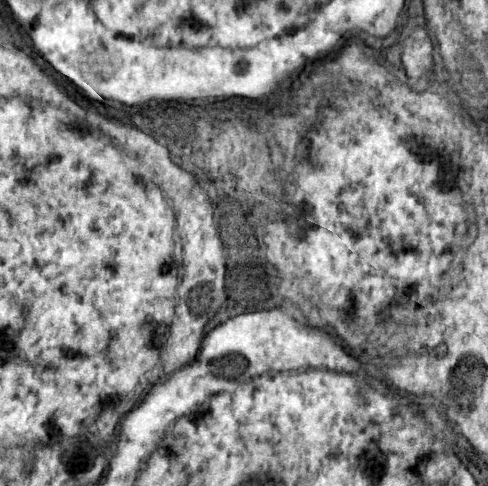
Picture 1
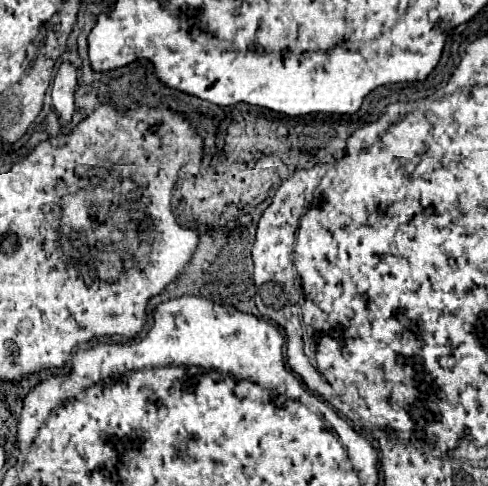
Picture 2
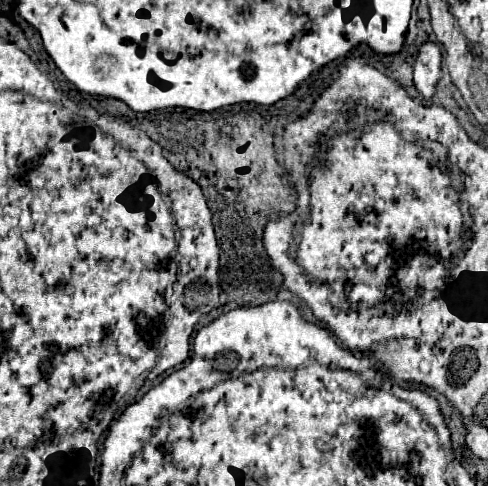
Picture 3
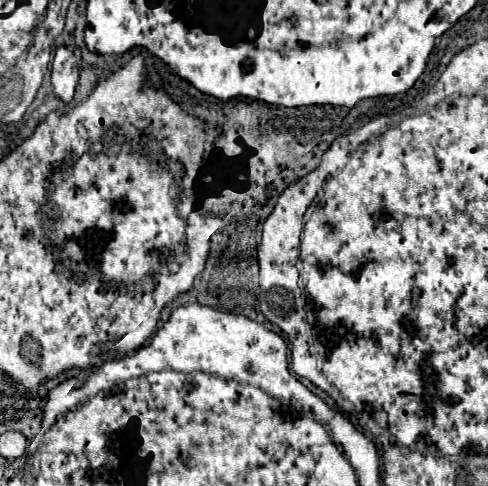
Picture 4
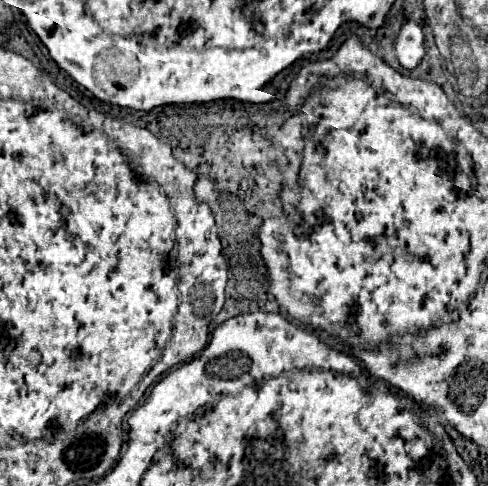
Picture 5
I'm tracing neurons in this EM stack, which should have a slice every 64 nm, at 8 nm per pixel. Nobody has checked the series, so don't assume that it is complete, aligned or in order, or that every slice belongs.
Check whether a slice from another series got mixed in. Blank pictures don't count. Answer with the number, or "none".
none

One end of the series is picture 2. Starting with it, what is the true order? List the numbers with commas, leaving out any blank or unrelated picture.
2, 4, 3, 1, 5

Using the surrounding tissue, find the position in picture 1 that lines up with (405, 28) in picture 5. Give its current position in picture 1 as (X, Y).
(408, 28)

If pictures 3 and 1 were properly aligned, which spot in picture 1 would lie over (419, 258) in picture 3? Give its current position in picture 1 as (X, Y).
(412, 254)

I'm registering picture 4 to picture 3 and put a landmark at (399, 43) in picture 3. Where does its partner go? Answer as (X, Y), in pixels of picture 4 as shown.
(95, 36)

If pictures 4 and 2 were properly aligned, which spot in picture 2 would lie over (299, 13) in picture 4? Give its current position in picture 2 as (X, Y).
(303, 19)

